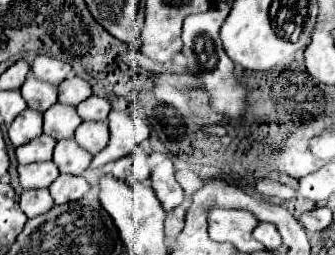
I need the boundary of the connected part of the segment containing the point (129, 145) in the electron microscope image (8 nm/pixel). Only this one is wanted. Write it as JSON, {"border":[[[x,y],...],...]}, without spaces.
{"border":[[[109,112],[109,134],[109,144],[99,154],[95,154],[89,168],[99,168],[107,162],[133,154],[135,148],[149,138],[149,126],[139,116],[125,112]]]}

